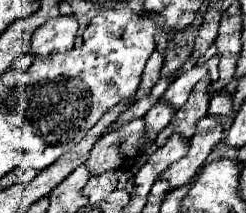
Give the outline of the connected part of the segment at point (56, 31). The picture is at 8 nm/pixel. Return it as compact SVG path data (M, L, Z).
M56 17L38 27L32 35L32 45L26 51L32 57L48 57L52 53L66 53L74 47L78 31L76 17Z

